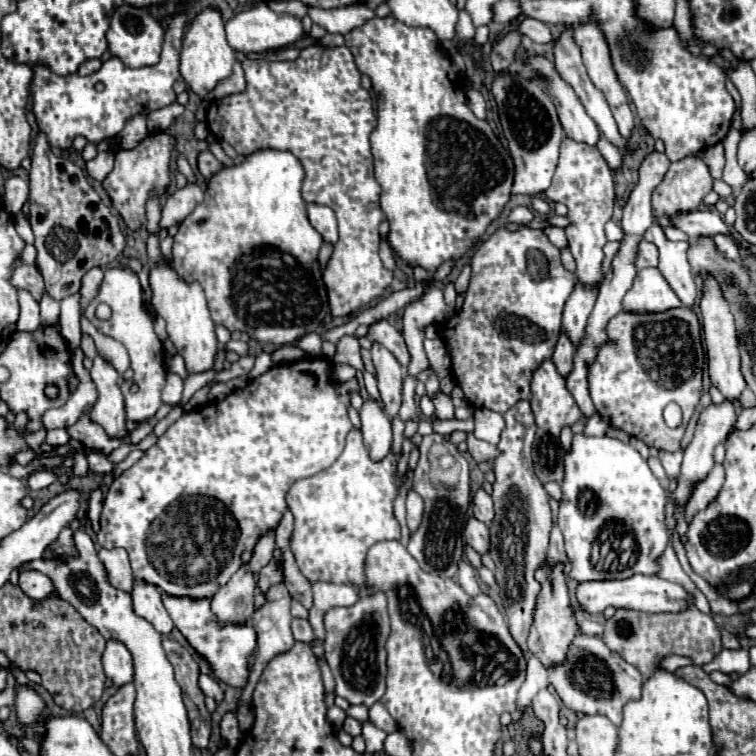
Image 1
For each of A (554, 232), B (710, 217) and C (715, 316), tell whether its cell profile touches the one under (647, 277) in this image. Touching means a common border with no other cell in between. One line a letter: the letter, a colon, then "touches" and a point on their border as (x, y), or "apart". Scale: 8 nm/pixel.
A: apart
B: apart
C: apart

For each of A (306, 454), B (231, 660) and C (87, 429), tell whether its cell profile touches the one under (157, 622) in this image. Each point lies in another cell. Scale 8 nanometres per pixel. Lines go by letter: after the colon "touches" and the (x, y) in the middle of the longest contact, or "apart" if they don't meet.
A: touches (154, 584)
B: touches (166, 610)
C: apart

